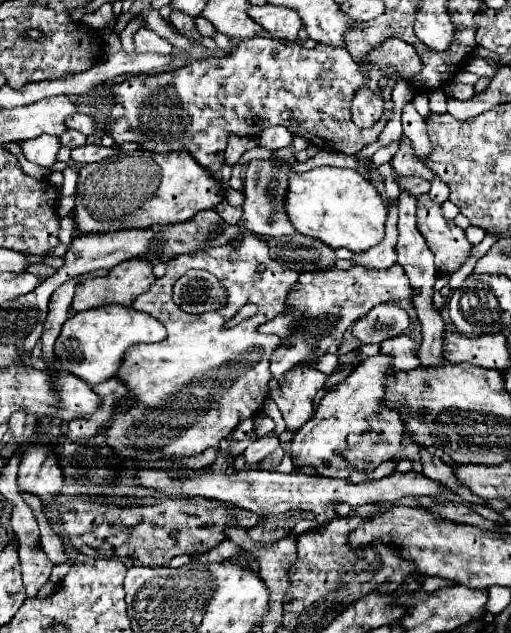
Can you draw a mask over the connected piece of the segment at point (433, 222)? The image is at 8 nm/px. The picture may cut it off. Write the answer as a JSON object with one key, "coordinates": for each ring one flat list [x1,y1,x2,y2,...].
{"coordinates":[[429,194,417,196,417,228,425,236,429,250,435,254,435,266,439,272,455,272,459,270,471,256,471,242,467,242,465,232,457,228,453,222,447,222,441,214,441,206,433,204]]}

